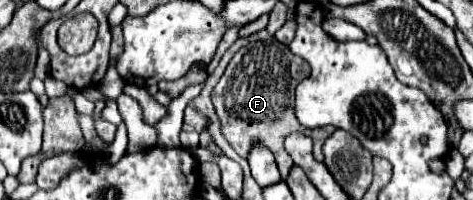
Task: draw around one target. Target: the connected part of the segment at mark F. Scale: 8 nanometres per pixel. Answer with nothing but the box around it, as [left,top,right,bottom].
[210,31,334,177]

